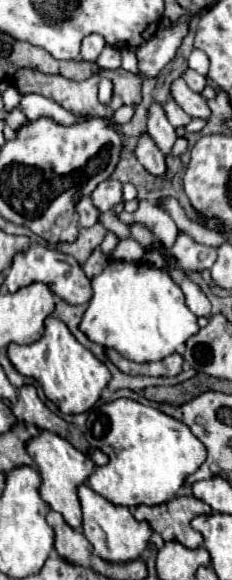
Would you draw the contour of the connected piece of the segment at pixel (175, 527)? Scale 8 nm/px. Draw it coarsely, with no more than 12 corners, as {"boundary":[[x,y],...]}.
{"boundary":[[196,497],[134,511],[164,541],[180,541],[188,549],[202,545],[190,527],[212,509]]}

